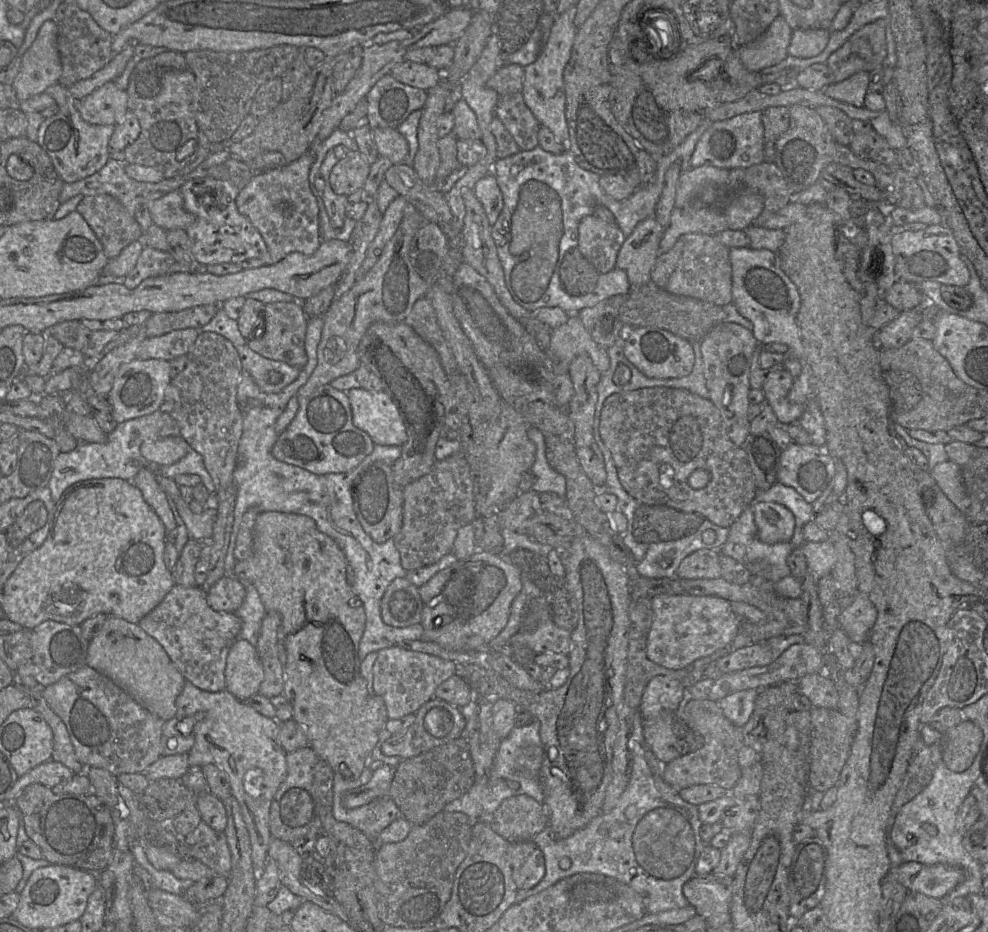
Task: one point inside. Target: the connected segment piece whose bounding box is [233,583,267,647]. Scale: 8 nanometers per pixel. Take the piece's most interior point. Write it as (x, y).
(251, 612)

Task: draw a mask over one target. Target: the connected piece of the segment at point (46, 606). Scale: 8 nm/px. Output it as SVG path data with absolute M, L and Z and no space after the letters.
M117 478L80 481L65 490L56 502L43 544L25 556L6 581L1 603L6 619L30 630L47 620L80 625L99 613L137 624L175 585L163 560L165 542L163 523L132 481Z

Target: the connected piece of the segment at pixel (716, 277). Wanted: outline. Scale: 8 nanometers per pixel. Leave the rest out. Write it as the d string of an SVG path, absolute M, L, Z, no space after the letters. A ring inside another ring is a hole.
M684 234L669 251L660 252L651 270L651 281L671 294L726 306L732 302L729 250L730 248L721 244L712 235Z

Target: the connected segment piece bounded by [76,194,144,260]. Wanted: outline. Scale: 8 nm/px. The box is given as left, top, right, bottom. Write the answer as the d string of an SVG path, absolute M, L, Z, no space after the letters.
M102 194L86 196L76 211L86 220L111 260L144 232L133 215L114 197Z

